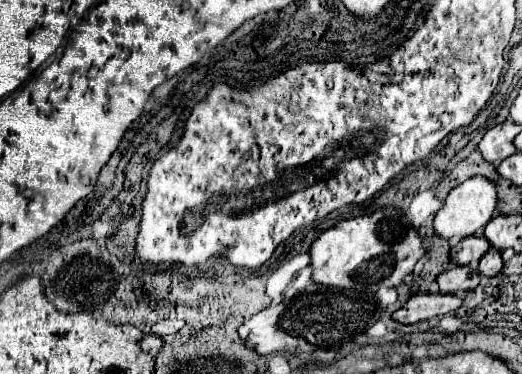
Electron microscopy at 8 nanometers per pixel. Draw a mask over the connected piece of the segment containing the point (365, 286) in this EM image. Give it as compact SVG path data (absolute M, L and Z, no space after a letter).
M386 205L370 215L358 215L326 229L310 249L312 279L328 287L350 287L356 291L378 291L380 287L398 287L426 249L414 225L408 225L406 213Z

